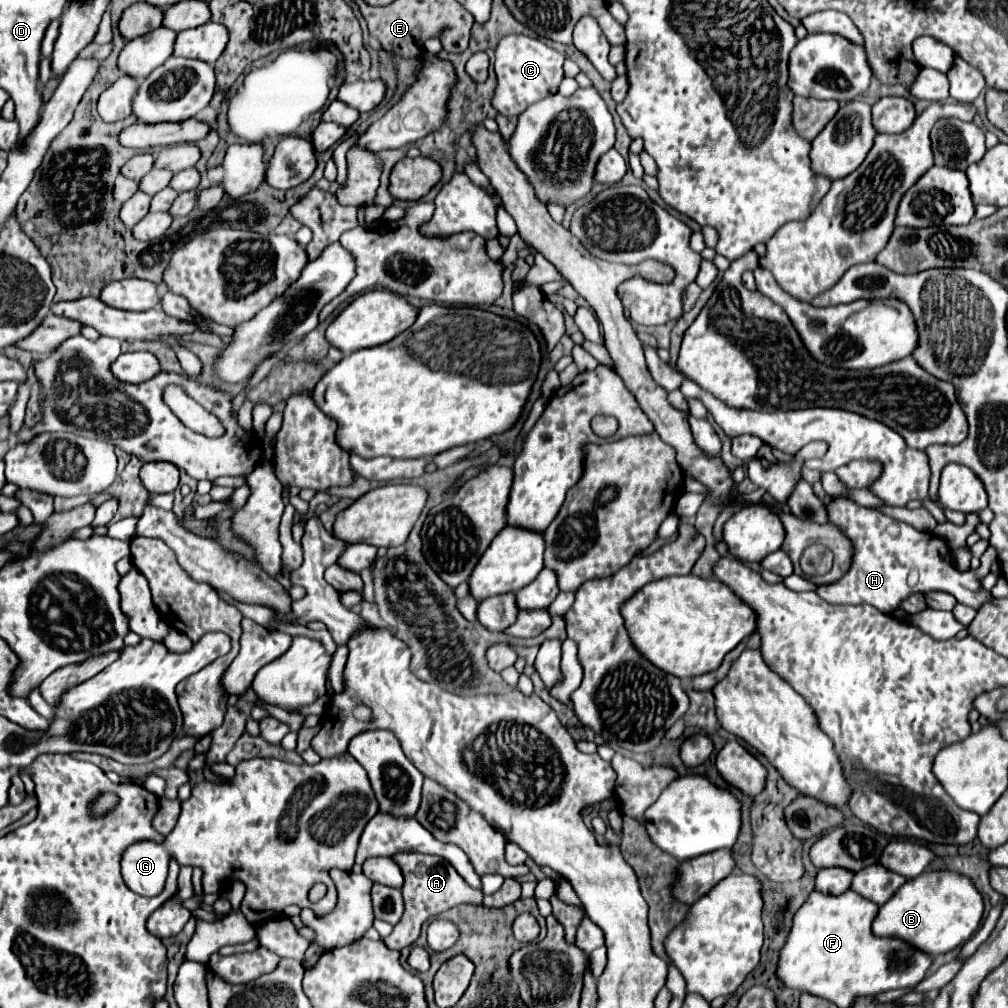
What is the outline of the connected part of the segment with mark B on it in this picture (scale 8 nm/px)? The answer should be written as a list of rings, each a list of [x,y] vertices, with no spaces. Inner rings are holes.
[[[950,870],[922,872],[920,876],[906,880],[892,900],[880,906],[876,920],[872,922],[872,932],[876,932],[876,936],[898,936],[898,940],[908,940],[908,944],[922,952],[938,956],[962,946],[980,926],[982,912],[982,896],[970,878]]]

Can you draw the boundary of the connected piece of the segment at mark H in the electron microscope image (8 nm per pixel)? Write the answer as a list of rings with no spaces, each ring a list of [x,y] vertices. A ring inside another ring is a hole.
[[[834,498],[828,504],[830,522],[834,522],[856,546],[856,556],[852,568],[834,584],[818,586],[818,596],[830,604],[872,604],[880,612],[892,612],[896,606],[912,592],[930,592],[942,590],[950,592],[960,604],[972,606],[974,610],[980,604],[992,600],[992,594],[980,586],[980,580],[988,574],[990,566],[996,560],[996,550],[990,546],[980,558],[978,570],[958,572],[954,564],[950,564],[950,552],[946,542],[932,532],[918,532],[916,528],[892,520],[882,512],[872,508],[862,508],[846,498]],[[916,568],[920,570],[920,580],[912,588],[906,578],[908,572]]]

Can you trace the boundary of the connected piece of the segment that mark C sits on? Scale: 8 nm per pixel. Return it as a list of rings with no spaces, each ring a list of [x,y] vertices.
[[[508,34],[500,38],[496,46],[496,62],[494,62],[498,86],[492,98],[492,106],[504,116],[518,116],[530,104],[556,94],[558,84],[564,78],[562,64],[564,64],[564,54],[544,44],[542,40],[524,34]]]

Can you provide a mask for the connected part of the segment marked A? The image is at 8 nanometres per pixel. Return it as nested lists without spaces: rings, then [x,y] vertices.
[[[396,854],[394,862],[400,866],[404,874],[404,886],[402,886],[402,896],[404,896],[404,916],[400,922],[394,926],[392,934],[384,938],[384,944],[392,950],[402,950],[410,946],[418,936],[420,928],[426,920],[436,918],[438,914],[458,906],[458,904],[476,904],[476,890],[470,888],[462,876],[440,856],[428,856],[428,854]]]

